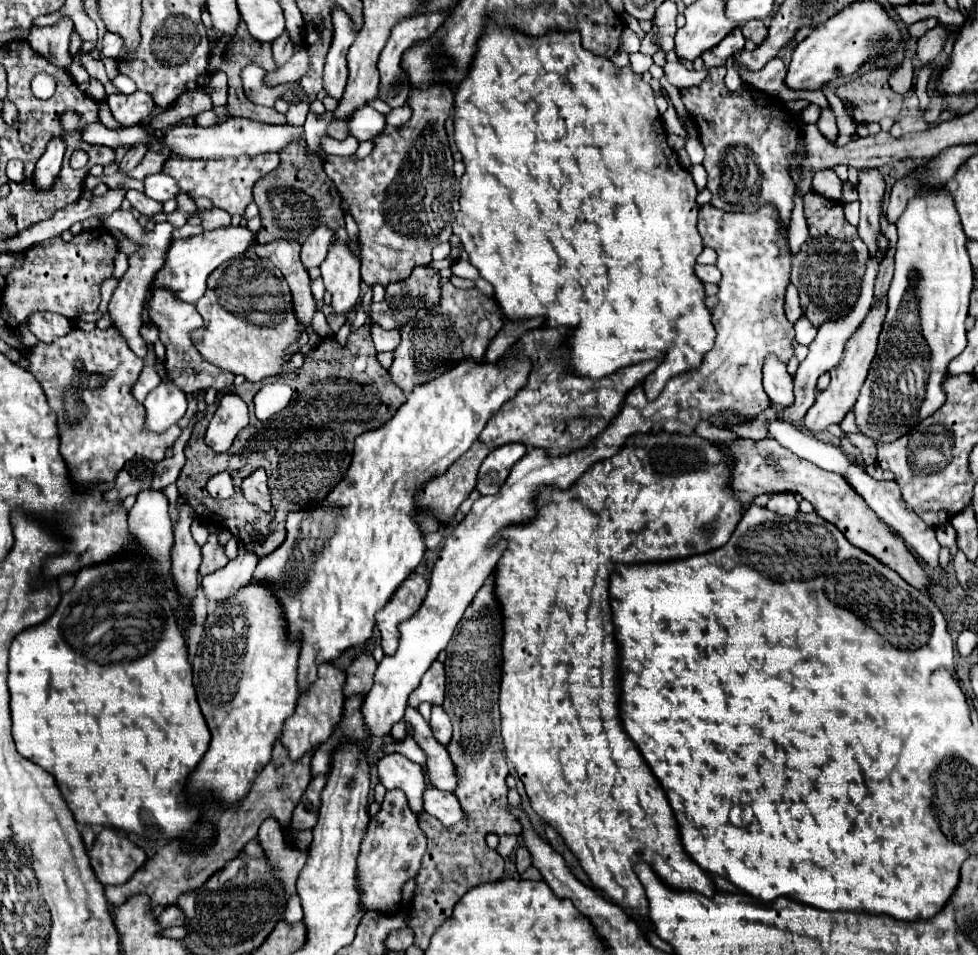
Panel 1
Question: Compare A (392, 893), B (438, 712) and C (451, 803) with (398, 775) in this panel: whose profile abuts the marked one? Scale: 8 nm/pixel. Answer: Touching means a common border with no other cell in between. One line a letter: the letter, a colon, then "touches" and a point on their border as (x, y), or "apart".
A: touches (406, 800)
B: apart
C: touches (422, 799)

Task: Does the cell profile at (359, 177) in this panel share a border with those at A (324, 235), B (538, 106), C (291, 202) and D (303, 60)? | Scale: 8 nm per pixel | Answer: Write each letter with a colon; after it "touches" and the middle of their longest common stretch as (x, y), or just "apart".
A: apart
B: touches (458, 204)
C: touches (331, 181)
D: apart

